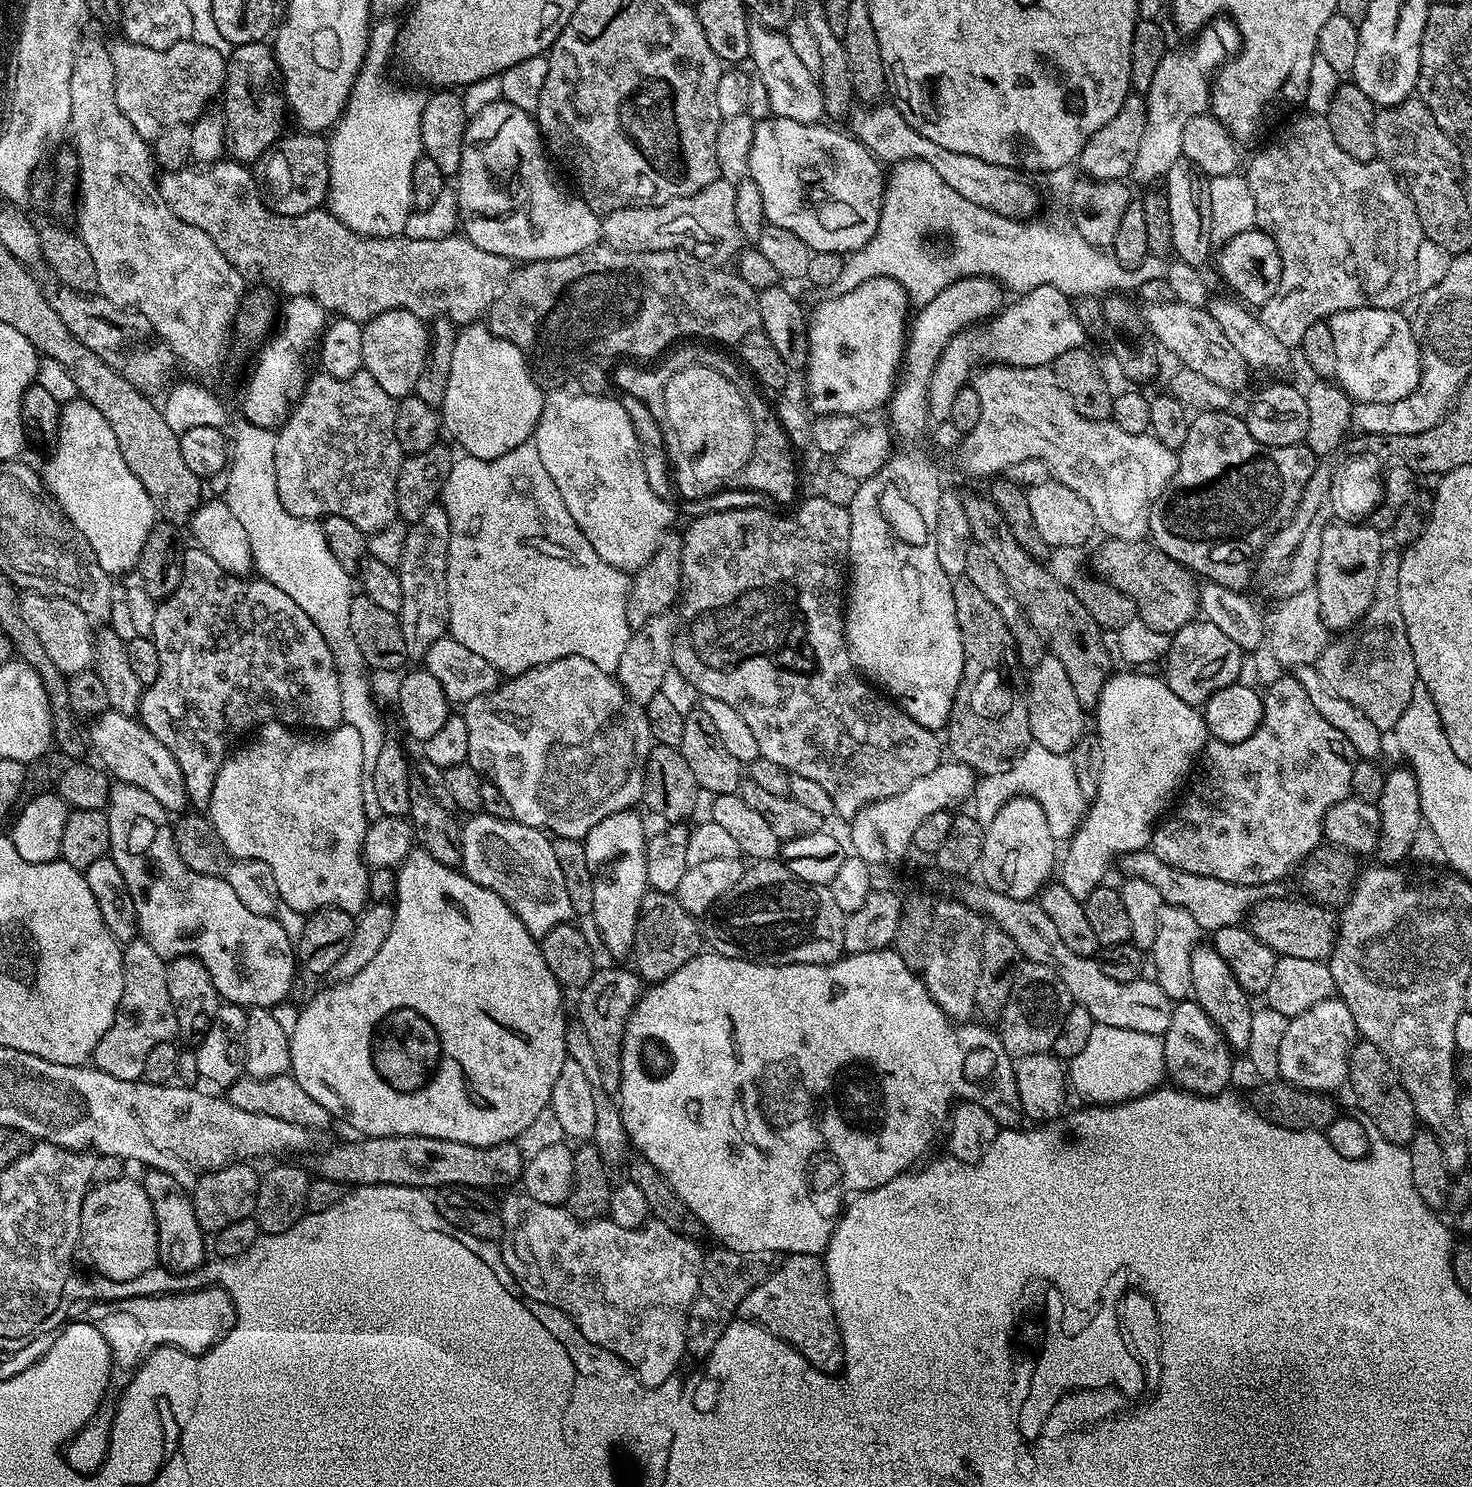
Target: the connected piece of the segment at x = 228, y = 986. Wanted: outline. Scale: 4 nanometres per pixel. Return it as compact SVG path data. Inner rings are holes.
M117 783L108 793L106 811L108 813L108 821L110 822L110 855L112 861L118 866L118 871L121 872L122 878L126 878L126 886L130 889L130 898L134 898L134 910L138 910L139 939L147 942L154 950L154 954L161 956L165 962L179 956L197 956L202 962L202 966L206 966L206 970L210 970L210 978L218 990L221 1001L229 1004L238 1004L245 1010L254 1007L264 1007L272 1010L276 1008L275 1004L282 1003L287 998L288 991L292 988L292 983L296 980L298 961L296 959L294 943L286 936L279 922L272 916L259 916L258 914L253 914L250 910L246 910L246 906L242 906L238 894L234 894L234 890L230 890L227 879L219 876L198 874L194 870L190 870L190 866L186 866L186 862L182 862L182 858L178 858L178 850L174 846L174 838L172 837L173 825L170 823L169 812L151 794L146 794L146 790L138 790L138 786Z

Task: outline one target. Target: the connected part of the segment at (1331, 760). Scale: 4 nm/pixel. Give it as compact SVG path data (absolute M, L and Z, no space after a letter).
M1280 675L1284 676L1278 677L1268 689L1263 689L1262 722L1258 726L1258 730L1254 730L1254 734L1250 734L1250 738L1246 738L1246 742L1227 744L1221 740L1209 739L1208 743L1204 745L1203 753L1198 760L1198 767L1190 780L1192 789L1188 793L1186 793L1187 791L1183 793L1184 801L1180 805L1178 805L1179 803L1175 805L1176 813L1172 817L1169 815L1163 822L1157 823L1152 833L1150 851L1158 854L1158 858L1162 858L1162 862L1166 862L1170 866L1178 866L1178 870L1190 870L1190 874L1206 874L1206 878L1222 878L1222 882L1274 884L1283 881L1285 879L1283 876L1292 867L1295 869L1297 866L1303 865L1304 861L1312 855L1312 851L1320 847L1324 840L1326 810L1330 810L1330 806L1334 806L1338 802L1349 799L1352 790L1350 778L1354 774L1354 766L1358 757L1354 746L1350 746L1346 734L1342 734L1342 730L1337 730L1335 726L1330 726L1330 722L1326 722L1326 718L1322 718L1322 714L1318 714L1314 702L1310 702L1309 695L1306 694L1306 690L1302 690L1302 684L1296 680L1295 675Z

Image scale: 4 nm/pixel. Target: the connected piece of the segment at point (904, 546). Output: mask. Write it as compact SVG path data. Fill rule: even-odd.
M904 448L893 451L892 457L885 462L882 470L878 470L869 480L860 481L858 494L854 494L854 502L847 507L850 514L850 542L848 558L850 561L850 584L846 592L846 615L844 617L844 639L848 641L848 653L852 666L865 681L871 682L877 689L883 690L901 710L910 714L914 722L933 730L940 730L947 725L952 703L958 690L958 682L966 675L966 661L962 634L958 626L958 618L954 614L954 594L952 593L953 577L942 570L938 563L938 542L936 541L936 523L938 522L938 498L942 491L940 472L936 464L920 448Z

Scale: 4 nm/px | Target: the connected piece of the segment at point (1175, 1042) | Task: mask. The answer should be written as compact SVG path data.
M1195 999L1173 1003L1170 1026L1163 1034L1164 1070L1175 1087L1196 1096L1218 1096L1232 1080L1234 1053L1222 1038L1218 1026L1210 1022L1206 1010Z

